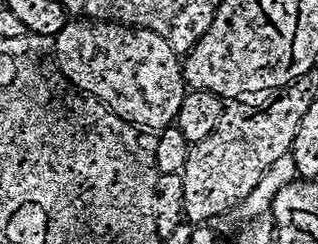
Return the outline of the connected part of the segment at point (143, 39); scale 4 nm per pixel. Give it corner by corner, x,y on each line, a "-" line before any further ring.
67,21
52,40
51,51
54,56
57,54
56,70
68,82
70,79
73,82
70,84
76,90
104,103
124,123
157,133
176,120
179,105
183,105
187,90
185,73
179,52
171,49
171,45
167,45
159,33
142,27
126,27
124,23
112,21

